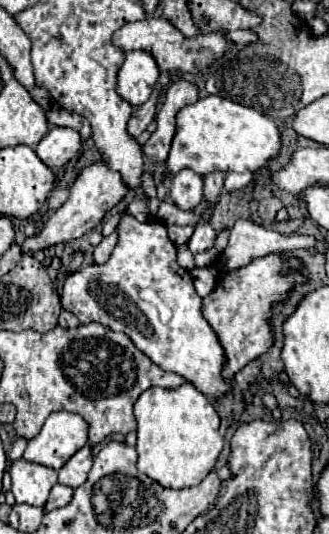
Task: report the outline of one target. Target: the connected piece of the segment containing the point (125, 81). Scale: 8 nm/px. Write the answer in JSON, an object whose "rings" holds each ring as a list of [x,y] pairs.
{"rings":[[[131,50],[119,70],[117,92],[133,106],[141,106],[149,100],[153,86],[159,80],[159,68],[155,58],[145,50]]]}

